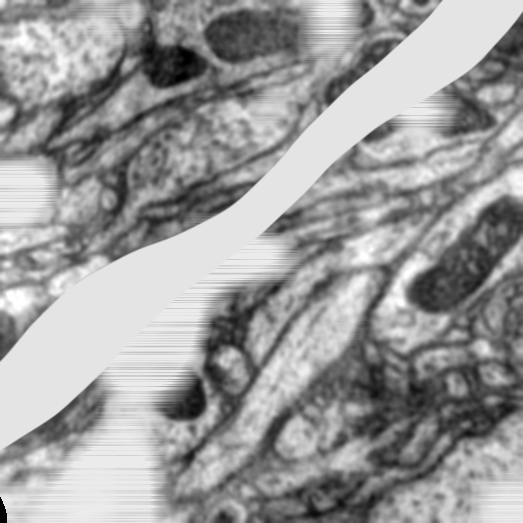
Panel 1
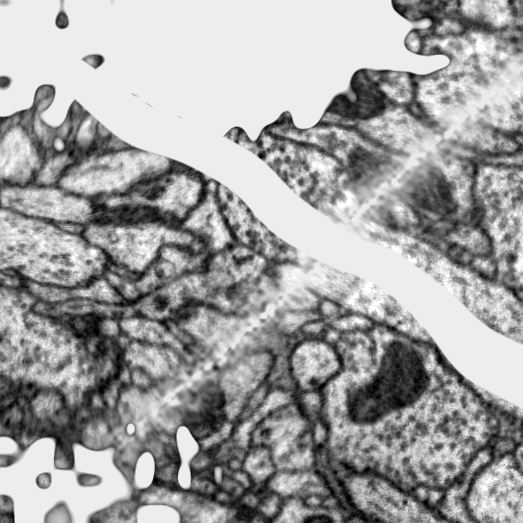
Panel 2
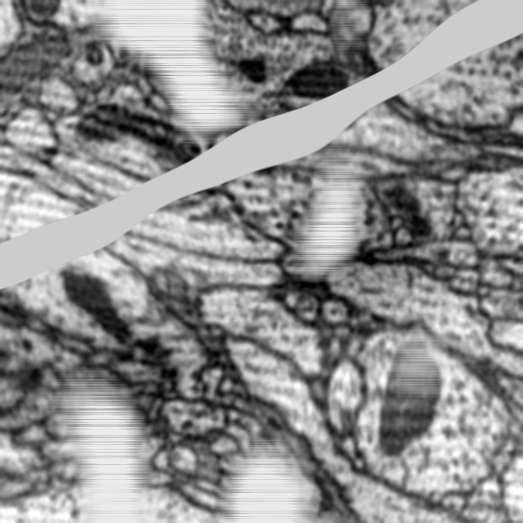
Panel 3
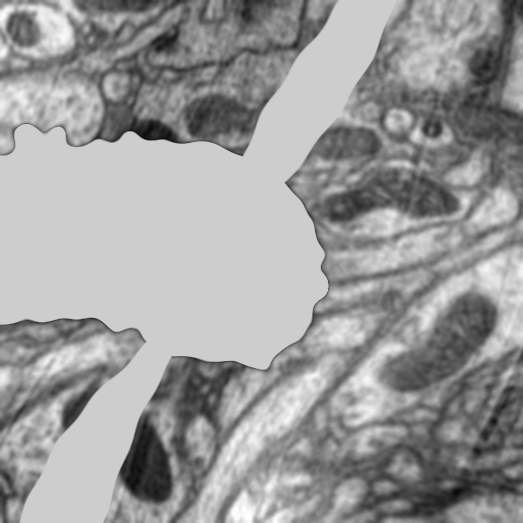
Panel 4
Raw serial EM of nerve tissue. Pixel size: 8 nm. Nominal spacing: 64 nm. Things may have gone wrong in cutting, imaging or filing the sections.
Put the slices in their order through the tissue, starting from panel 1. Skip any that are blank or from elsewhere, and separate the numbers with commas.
1, 4, 3, 2

